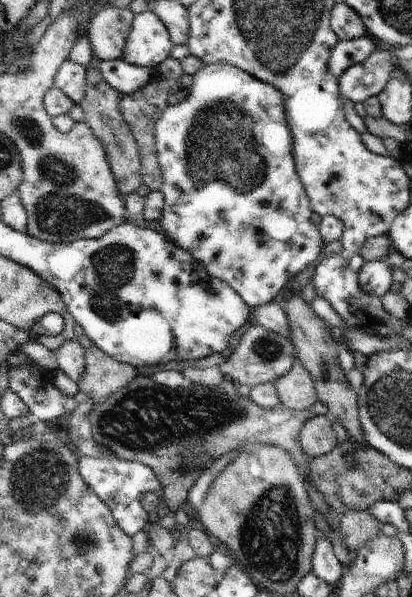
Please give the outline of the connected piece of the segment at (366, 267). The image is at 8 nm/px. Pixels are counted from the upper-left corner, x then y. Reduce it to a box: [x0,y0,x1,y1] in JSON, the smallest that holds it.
[358,259,393,298]

